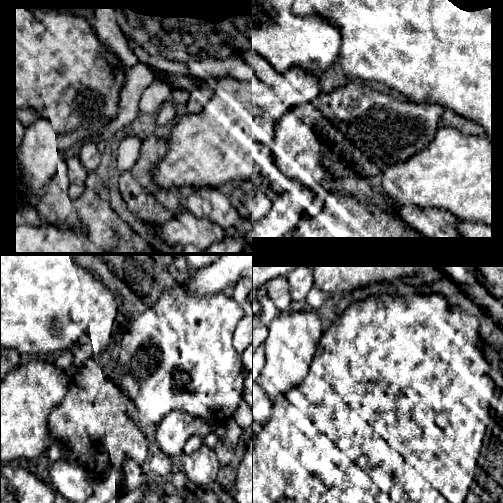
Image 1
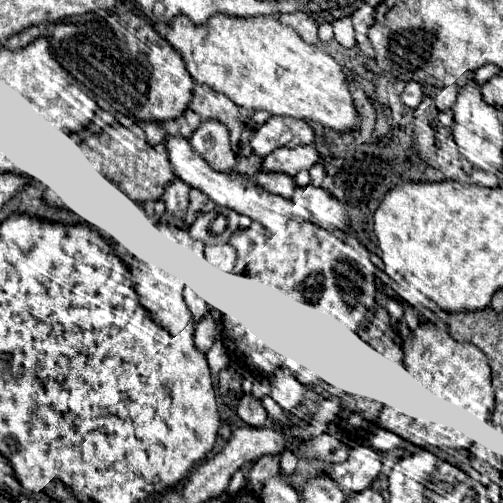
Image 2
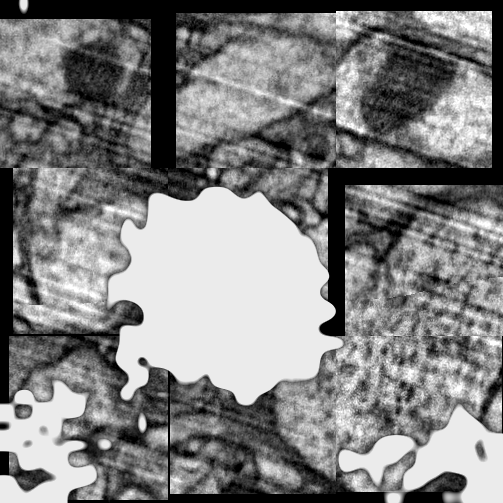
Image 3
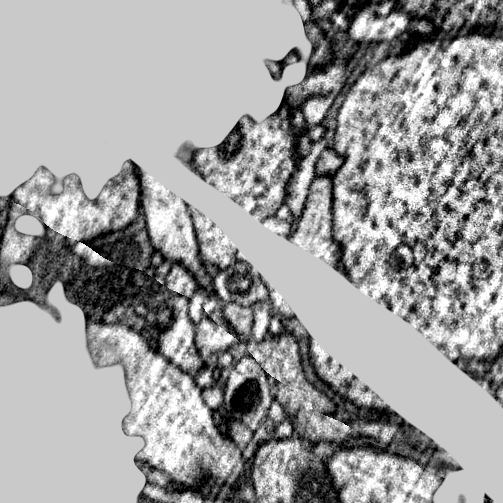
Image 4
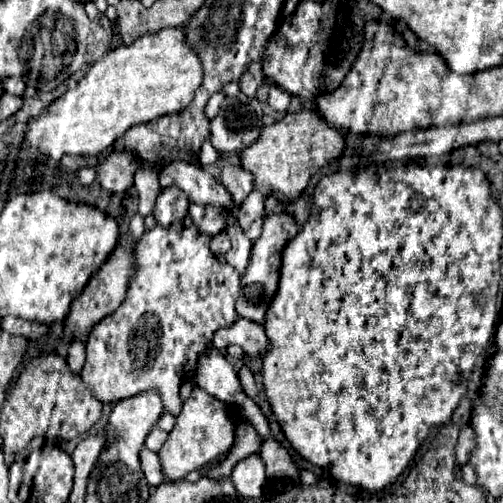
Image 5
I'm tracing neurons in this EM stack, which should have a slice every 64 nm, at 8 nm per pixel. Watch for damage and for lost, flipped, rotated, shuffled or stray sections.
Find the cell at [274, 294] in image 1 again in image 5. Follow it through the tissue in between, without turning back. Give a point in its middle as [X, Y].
[237, 182]

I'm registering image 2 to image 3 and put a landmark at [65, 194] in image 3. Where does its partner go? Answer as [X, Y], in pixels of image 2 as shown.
[488, 172]

